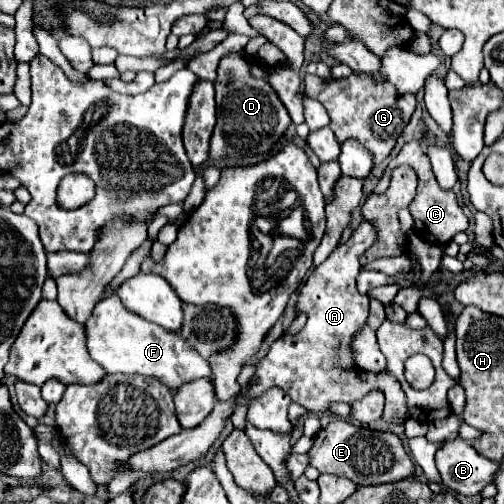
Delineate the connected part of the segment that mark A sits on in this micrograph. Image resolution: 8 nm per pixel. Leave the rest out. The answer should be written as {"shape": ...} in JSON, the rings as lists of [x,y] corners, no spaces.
{"shape":[[[361,222],[359,228],[353,232],[353,236],[341,244],[329,258],[327,262],[323,262],[321,266],[317,266],[311,276],[307,278],[307,282],[303,284],[303,288],[299,290],[299,298],[297,298],[297,304],[295,304],[295,310],[297,314],[305,314],[307,316],[307,324],[297,332],[297,334],[283,334],[281,338],[277,338],[267,356],[257,364],[257,372],[253,376],[253,384],[249,388],[249,394],[247,394],[247,404],[251,400],[255,400],[257,396],[261,396],[263,392],[267,392],[269,388],[277,386],[281,390],[285,390],[289,394],[289,398],[301,406],[307,408],[307,412],[311,414],[317,414],[317,416],[323,416],[329,412],[329,406],[333,402],[345,402],[345,404],[351,404],[359,398],[363,398],[369,390],[373,388],[379,388],[383,390],[385,394],[385,408],[383,408],[383,420],[389,422],[389,424],[403,424],[407,418],[409,418],[409,410],[407,410],[407,398],[405,398],[405,392],[401,390],[401,384],[395,380],[395,376],[389,376],[387,372],[381,372],[381,374],[373,374],[373,372],[361,372],[357,370],[355,366],[355,360],[353,360],[353,346],[351,342],[355,340],[355,334],[361,330],[361,326],[365,324],[367,316],[369,316],[369,298],[359,294],[357,288],[355,288],[355,278],[361,270],[361,264],[359,264],[359,256],[375,242],[375,228],[369,224],[369,222]]]}

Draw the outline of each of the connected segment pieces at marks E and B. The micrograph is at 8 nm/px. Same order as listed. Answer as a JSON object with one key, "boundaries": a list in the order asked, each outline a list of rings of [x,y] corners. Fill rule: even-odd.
{"boundaries":[[[[335,420],[327,428],[323,428],[315,436],[315,444],[309,456],[311,466],[315,466],[319,472],[347,478],[357,486],[389,484],[393,480],[405,480],[415,474],[415,466],[397,434],[355,426],[345,420]]],[[[461,438],[445,442],[437,450],[435,460],[443,484],[463,496],[481,494],[487,484],[493,484],[501,466],[475,452],[475,448]]]]}

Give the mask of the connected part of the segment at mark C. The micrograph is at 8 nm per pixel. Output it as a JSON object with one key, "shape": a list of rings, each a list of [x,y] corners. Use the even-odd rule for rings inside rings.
{"shape":[[[407,144],[407,146],[401,148],[401,152],[389,162],[385,174],[381,176],[379,184],[375,186],[375,194],[381,194],[383,190],[387,190],[389,180],[391,180],[391,170],[397,168],[397,166],[401,166],[401,164],[409,164],[409,166],[415,170],[417,178],[419,178],[419,182],[417,182],[417,194],[415,194],[413,202],[409,204],[409,212],[411,212],[413,218],[415,218],[415,234],[421,236],[423,240],[431,242],[431,244],[445,246],[445,244],[449,244],[449,242],[453,240],[453,236],[455,236],[457,232],[465,232],[467,226],[469,226],[469,220],[467,220],[467,216],[463,214],[463,208],[459,206],[459,202],[457,202],[457,198],[455,198],[455,194],[453,194],[451,190],[439,188],[435,176],[433,176],[433,170],[431,170],[429,156],[425,156],[425,152],[421,150],[419,144],[411,144],[411,146]]]}

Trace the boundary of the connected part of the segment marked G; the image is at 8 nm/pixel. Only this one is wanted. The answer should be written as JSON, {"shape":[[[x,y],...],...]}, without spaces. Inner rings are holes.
{"shape":[[[307,74],[305,94],[315,96],[315,100],[319,100],[325,106],[331,118],[331,130],[340,144],[349,138],[359,140],[365,148],[373,152],[377,164],[381,164],[389,156],[397,138],[407,126],[411,114],[415,112],[415,96],[399,98],[391,82],[375,84],[375,80],[371,80],[367,74],[361,74],[361,76],[351,74],[349,78],[343,78],[343,80],[335,80],[335,78],[323,80],[319,76]]]}

